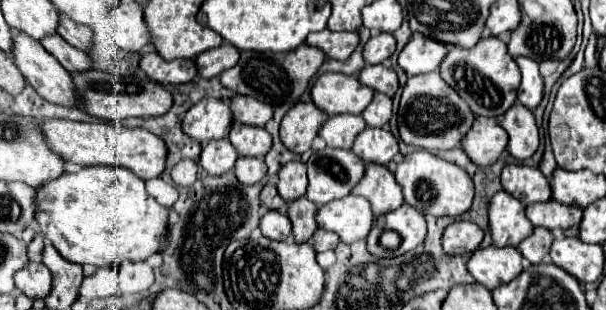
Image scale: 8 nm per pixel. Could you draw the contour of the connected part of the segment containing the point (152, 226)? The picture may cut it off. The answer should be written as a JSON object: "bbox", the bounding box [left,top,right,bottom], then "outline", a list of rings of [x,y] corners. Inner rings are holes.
{"bbox":[36,165,168,267],"outline":[[[92,165],[82,167],[76,173],[62,173],[58,179],[52,179],[36,189],[36,221],[40,231],[52,241],[64,259],[80,265],[90,263],[104,267],[120,265],[122,261],[146,261],[152,253],[156,253],[160,249],[158,237],[168,229],[168,209],[146,193],[144,181],[130,169]]]}

